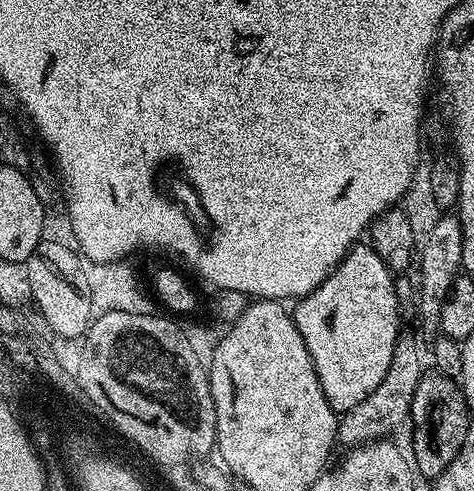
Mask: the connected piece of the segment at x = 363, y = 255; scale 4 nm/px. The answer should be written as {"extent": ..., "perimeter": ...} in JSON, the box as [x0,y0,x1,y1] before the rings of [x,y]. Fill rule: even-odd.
{"extent":[293,245,401,413],"perimeter":[[[356,245],[317,289],[293,307],[293,318],[315,366],[321,389],[336,413],[361,405],[385,378],[401,334],[395,279],[370,245]]]}

